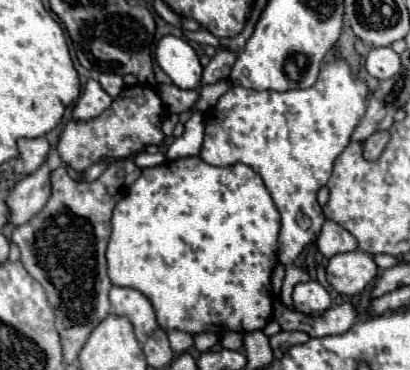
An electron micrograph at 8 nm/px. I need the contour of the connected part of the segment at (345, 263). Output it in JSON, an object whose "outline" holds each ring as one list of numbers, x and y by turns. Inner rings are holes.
{"outline":[[352,251,334,255,326,265,326,279,340,295,356,295,376,277,378,267,368,253]]}

